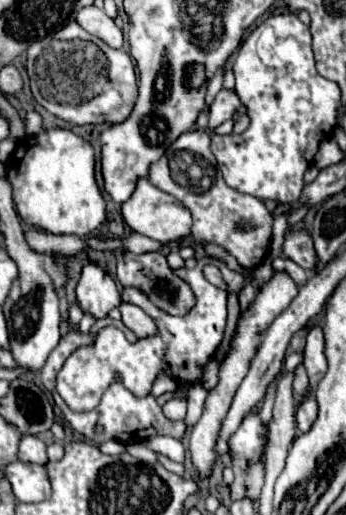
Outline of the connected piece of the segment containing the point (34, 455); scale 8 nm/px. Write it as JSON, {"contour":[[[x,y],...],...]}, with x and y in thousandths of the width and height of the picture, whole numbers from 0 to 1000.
{"contour":[[[61,847],[55,858],[55,893],[61,897],[136,897],[136,866],[107,847]]]}

